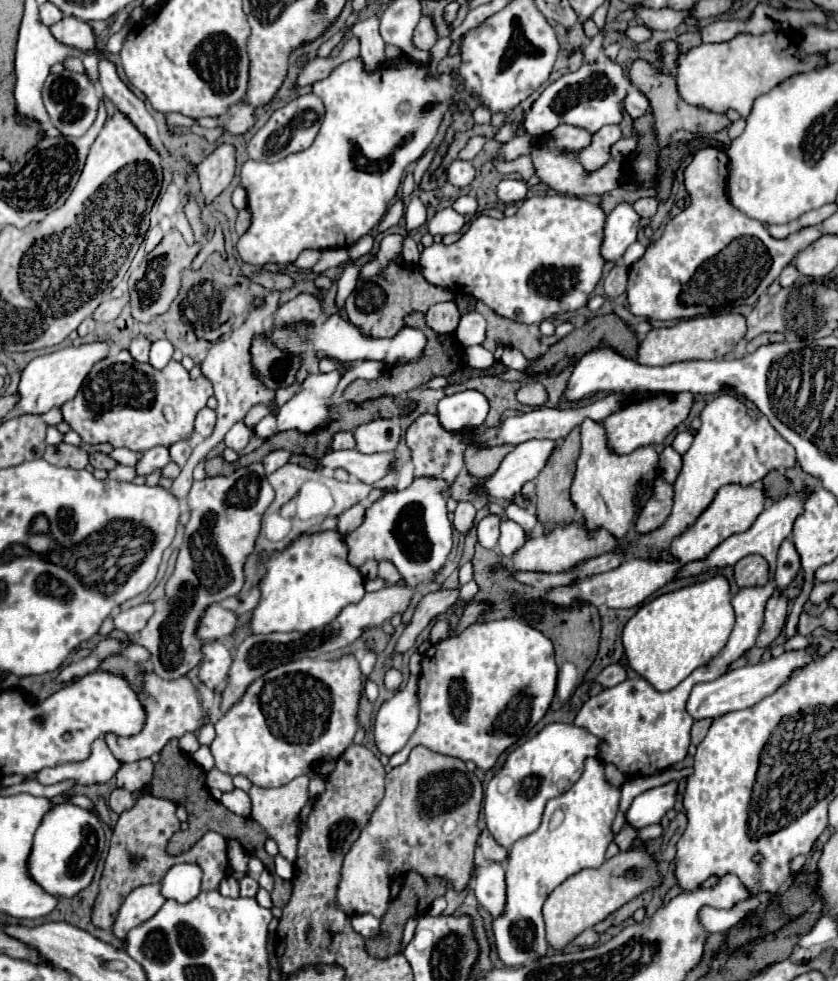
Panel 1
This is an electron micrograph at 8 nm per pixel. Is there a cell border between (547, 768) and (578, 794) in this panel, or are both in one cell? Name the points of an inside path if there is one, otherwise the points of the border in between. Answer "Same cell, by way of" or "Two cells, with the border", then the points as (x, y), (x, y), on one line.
Two cells, with the border (547, 804), (550, 800), (560, 796), (560, 794), (564, 794), (566, 790), (569, 790), (580, 779), (580, 776), (584, 773), (585, 764)

